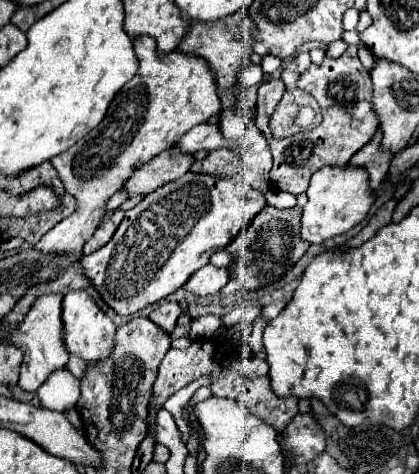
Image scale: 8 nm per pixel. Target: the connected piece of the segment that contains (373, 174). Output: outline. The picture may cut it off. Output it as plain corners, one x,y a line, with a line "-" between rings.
381,130
349,162
349,166
353,166
353,168
365,168
369,172
369,186
371,186
371,190
377,190
381,186
381,182
383,182
383,178
385,178
385,174
389,170
387,168
389,160
393,158
393,154
389,154
389,152
379,152
379,142
381,142

